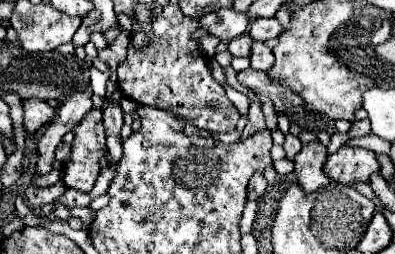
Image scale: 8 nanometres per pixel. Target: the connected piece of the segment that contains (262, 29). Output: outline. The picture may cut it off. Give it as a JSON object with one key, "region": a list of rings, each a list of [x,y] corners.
{"region":[[[256,18],[250,24],[250,36],[254,40],[266,42],[270,38],[276,38],[280,32],[282,32],[282,28],[280,28],[280,22],[276,18]]]}

